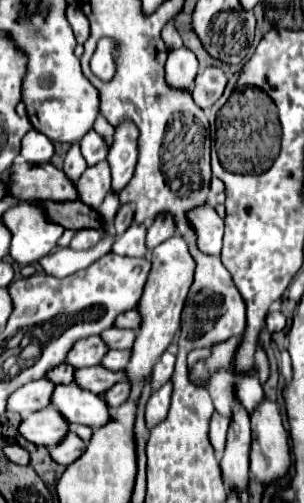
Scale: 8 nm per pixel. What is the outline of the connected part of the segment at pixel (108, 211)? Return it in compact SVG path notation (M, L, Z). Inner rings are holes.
M110 191L110 193L106 195L106 199L104 199L104 203L100 205L100 217L104 219L104 223L108 223L108 225L114 223L114 215L116 215L118 207L120 207L118 193L116 193L116 191Z

